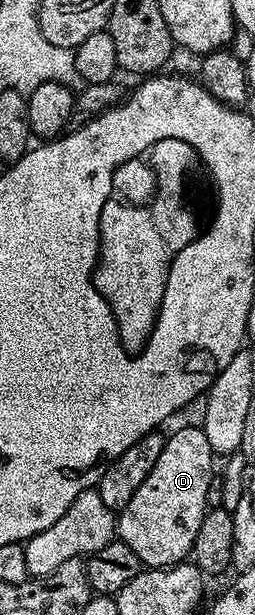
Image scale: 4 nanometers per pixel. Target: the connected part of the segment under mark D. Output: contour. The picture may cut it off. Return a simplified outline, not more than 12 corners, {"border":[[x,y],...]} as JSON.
{"border":[[177,428],[118,513],[141,566],[191,554],[213,488],[210,439]]}

